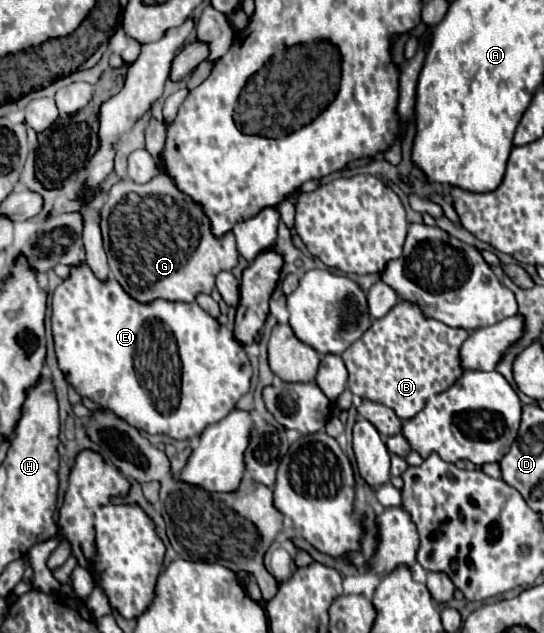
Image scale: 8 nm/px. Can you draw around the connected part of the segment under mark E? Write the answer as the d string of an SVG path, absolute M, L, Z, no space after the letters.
M86 265L70 267L70 277L66 281L62 281L62 285L58 285L58 289L54 291L54 297L52 297L52 333L54 333L58 365L64 371L66 381L70 381L70 385L82 397L88 397L94 403L100 403L100 405L108 407L120 419L124 419L132 427L142 429L146 433L162 433L162 435L168 435L172 439L178 439L178 441L192 441L208 427L208 423L216 423L216 421L224 419L236 407L238 399L244 397L250 391L252 365L250 365L250 359L244 351L244 345L236 339L232 327L220 325L198 303L170 303L170 301L164 301L164 299L158 299L150 305L134 303L134 299L130 299L130 295L126 295L122 291L122 287L118 283L114 283L112 279L108 283L98 283L98 279L92 275L92 271Z

